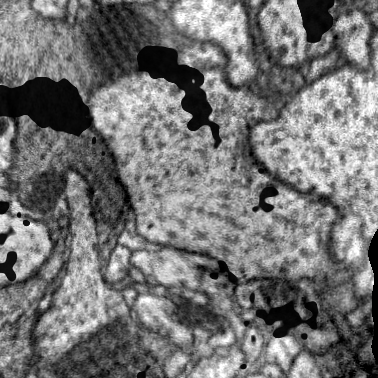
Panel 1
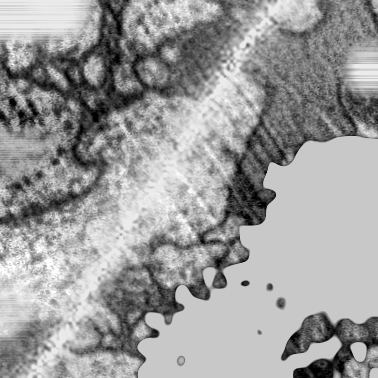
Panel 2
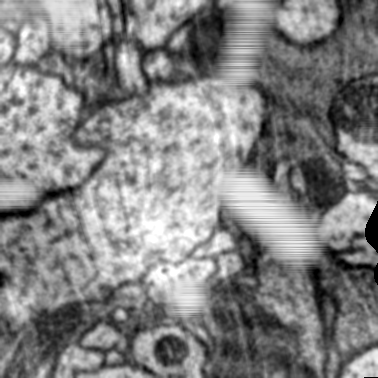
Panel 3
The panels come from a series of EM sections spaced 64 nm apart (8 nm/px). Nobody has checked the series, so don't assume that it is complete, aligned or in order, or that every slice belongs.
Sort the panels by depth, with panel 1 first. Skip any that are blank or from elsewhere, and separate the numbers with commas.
1, 3, 2

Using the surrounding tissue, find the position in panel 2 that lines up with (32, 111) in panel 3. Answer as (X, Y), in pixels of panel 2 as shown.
(35, 124)

